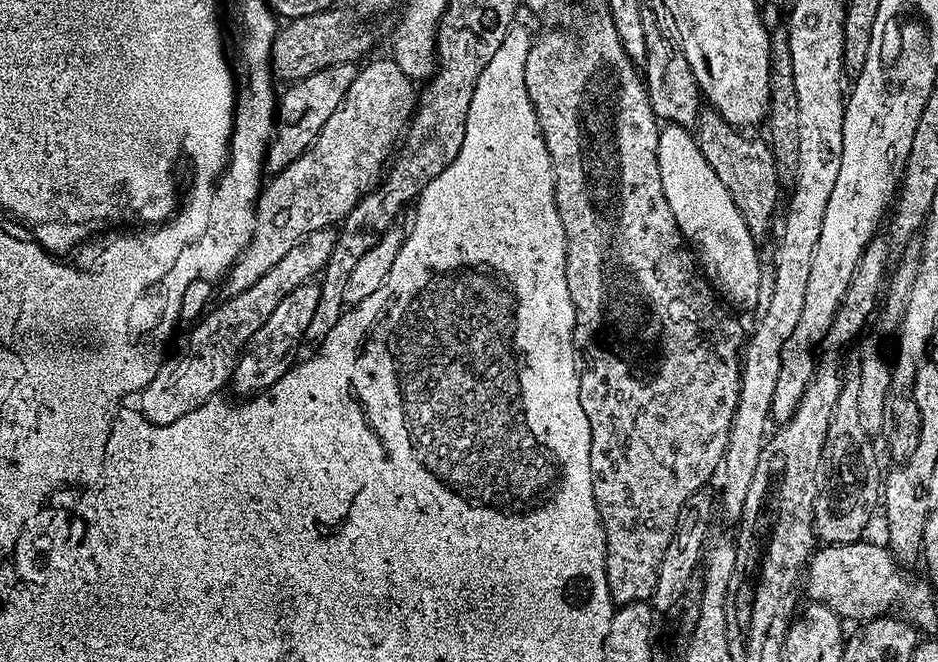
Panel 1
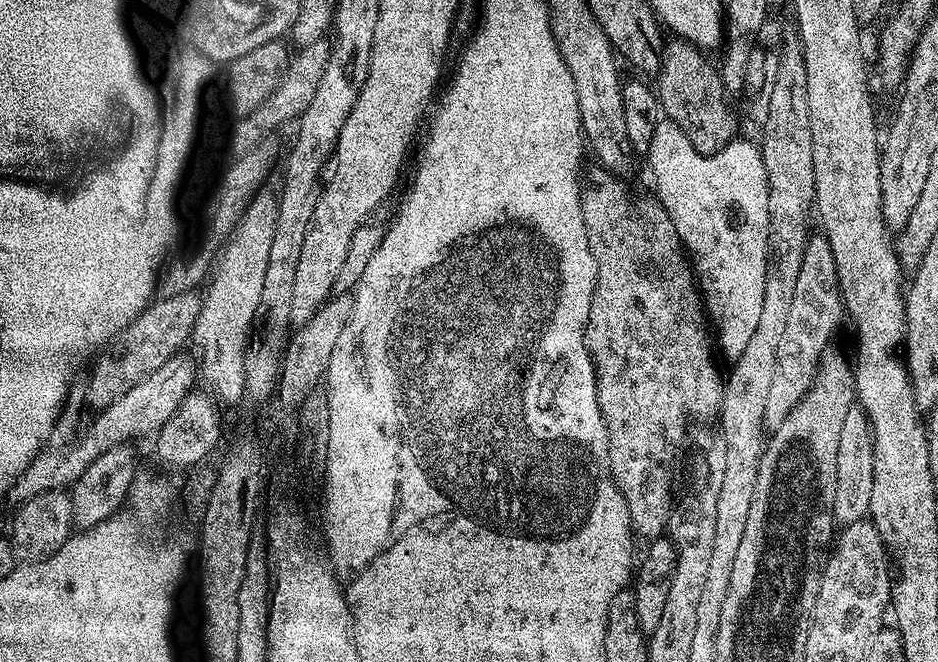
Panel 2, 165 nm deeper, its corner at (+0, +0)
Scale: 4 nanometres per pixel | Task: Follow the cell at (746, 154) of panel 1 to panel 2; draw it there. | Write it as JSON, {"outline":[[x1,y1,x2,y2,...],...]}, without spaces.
{"outline":[[679,38,669,41,669,44,667,41,663,45,660,70,654,76,654,91,659,111,684,131,694,150,704,156,713,156,738,136,736,116,728,105,729,97,720,81,720,73,713,65,712,68,708,65,708,60,704,57,707,55,696,45]]}

